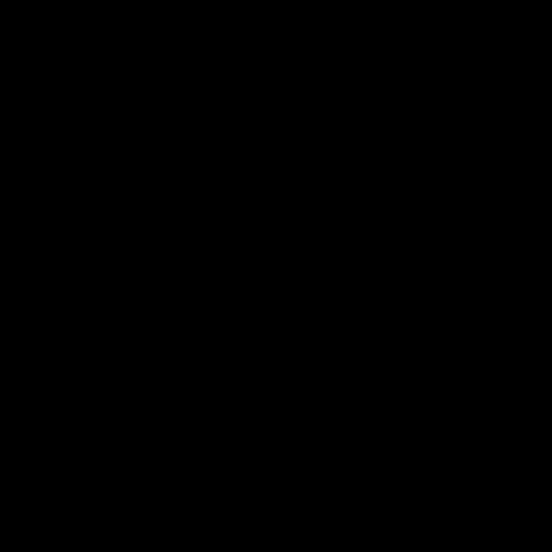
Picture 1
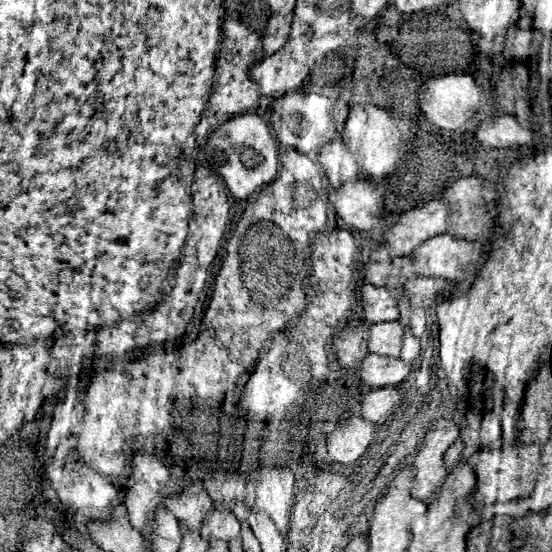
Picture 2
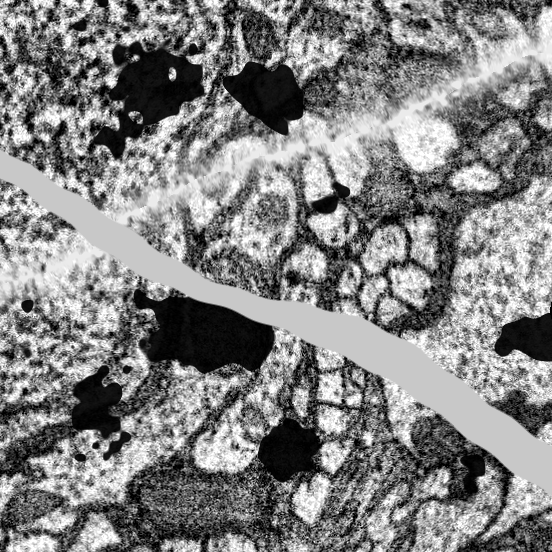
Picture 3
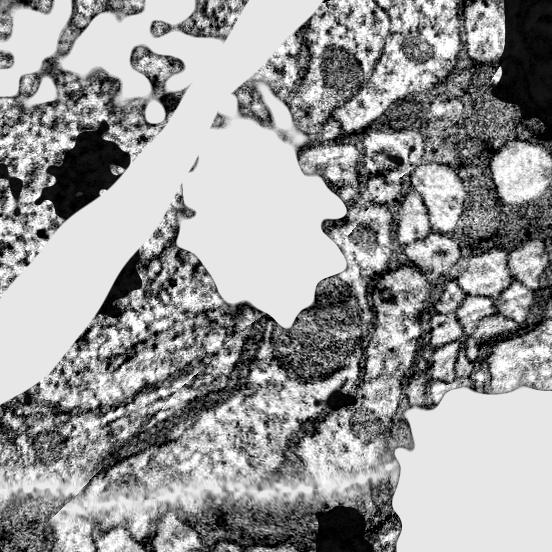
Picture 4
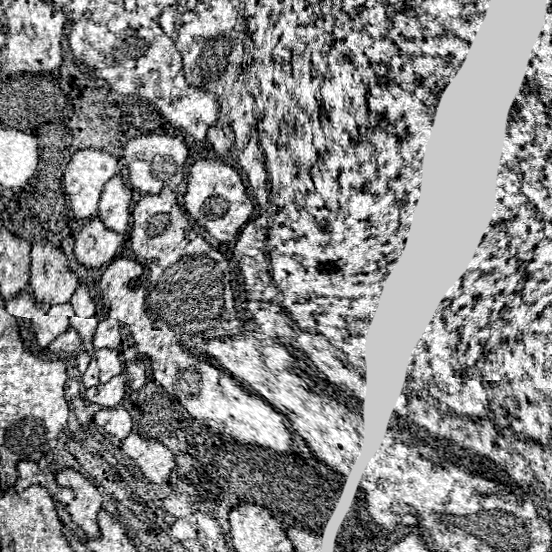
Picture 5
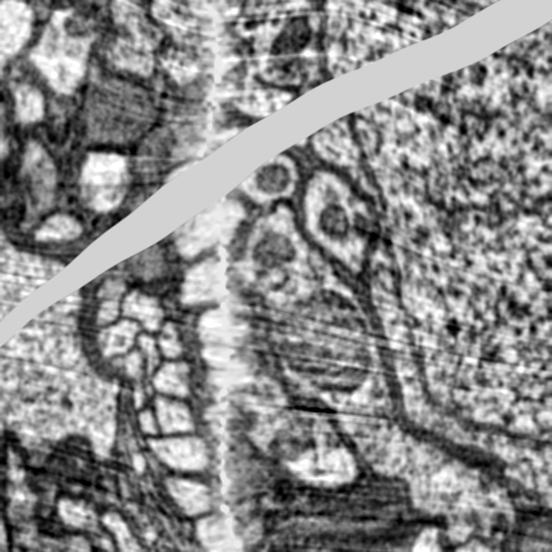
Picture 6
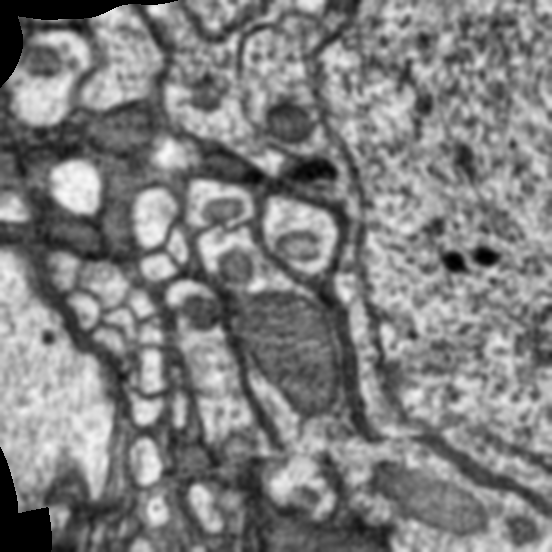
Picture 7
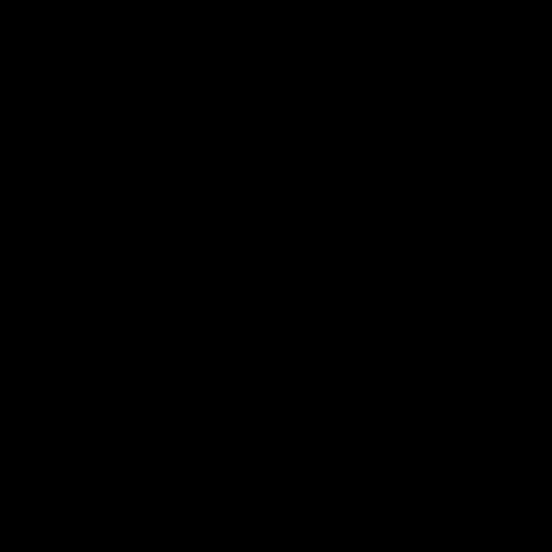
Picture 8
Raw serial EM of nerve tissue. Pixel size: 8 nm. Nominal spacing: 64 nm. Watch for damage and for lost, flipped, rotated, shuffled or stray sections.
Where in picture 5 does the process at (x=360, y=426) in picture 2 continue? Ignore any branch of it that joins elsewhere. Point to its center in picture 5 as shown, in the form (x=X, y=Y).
(x=154, y=456)

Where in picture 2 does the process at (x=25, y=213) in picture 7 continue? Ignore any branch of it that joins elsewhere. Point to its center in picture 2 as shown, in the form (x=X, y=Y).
(x=500, y=131)

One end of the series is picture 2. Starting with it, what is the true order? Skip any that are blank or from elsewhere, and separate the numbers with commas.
2, 6, 3, 5, 4, 7

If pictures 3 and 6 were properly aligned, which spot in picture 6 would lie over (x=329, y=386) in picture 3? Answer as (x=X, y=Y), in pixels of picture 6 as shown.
(x=170, y=412)

